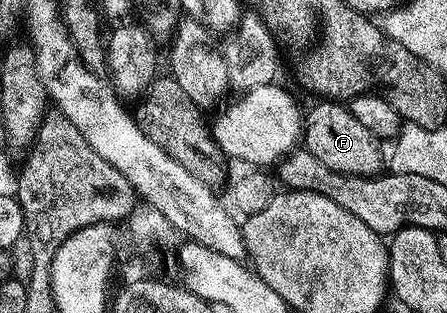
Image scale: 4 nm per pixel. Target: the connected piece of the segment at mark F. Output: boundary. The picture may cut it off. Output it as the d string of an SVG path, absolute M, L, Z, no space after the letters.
M317 101L303 119L303 147L310 151L327 169L344 175L364 175L376 177L382 174L387 163L386 152L381 152L382 140L372 135L368 129L349 112L348 106L337 101Z

